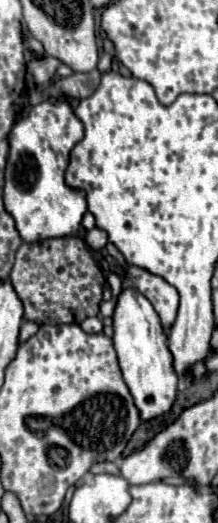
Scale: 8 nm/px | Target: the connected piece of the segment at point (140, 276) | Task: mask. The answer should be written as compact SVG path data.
M111 242L106 245L106 250L125 270L124 286L132 286L132 288L140 290L152 302L156 312L160 314L164 328L170 330L170 326L174 324L174 318L176 318L176 310L178 310L176 288L170 286L168 282L164 282L160 276L154 276L154 274L126 262L121 252Z

